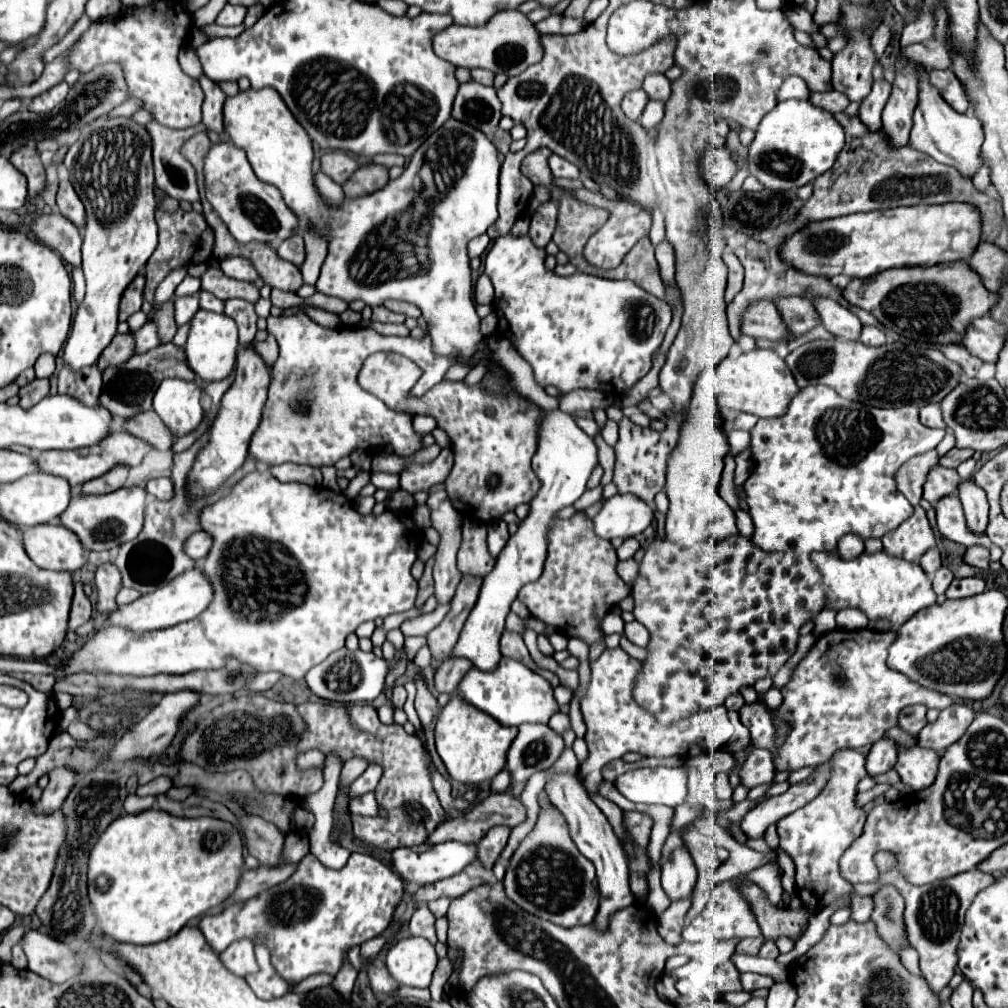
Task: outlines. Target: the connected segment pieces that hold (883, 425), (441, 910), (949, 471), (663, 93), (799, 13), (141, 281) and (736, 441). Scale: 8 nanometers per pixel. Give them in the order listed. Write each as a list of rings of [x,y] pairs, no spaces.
[[[809,386],[803,388],[801,392],[797,392],[795,400],[789,404],[789,412],[785,412],[785,416],[779,416],[777,420],[759,420],[753,430],[751,430],[751,452],[753,452],[753,472],[747,478],[747,482],[743,484],[743,490],[747,492],[747,504],[749,504],[749,514],[753,518],[753,542],[765,550],[765,552],[813,552],[813,550],[835,550],[837,548],[837,540],[849,532],[859,534],[863,540],[869,536],[877,536],[881,538],[883,534],[891,532],[893,528],[897,528],[903,520],[907,520],[913,512],[913,506],[909,504],[909,500],[897,490],[893,474],[897,472],[897,468],[907,462],[911,456],[925,452],[929,448],[935,448],[941,438],[945,436],[945,430],[933,430],[927,428],[919,422],[919,410],[913,406],[899,406],[899,408],[873,408],[861,402],[853,402],[853,400],[841,400],[841,396],[837,396],[837,392],[833,392],[833,388],[829,386]]]
[[[441,896],[441,898],[433,900],[433,902],[429,902],[427,906],[429,906],[429,910],[435,914],[435,918],[441,918],[441,916],[445,916],[445,914],[447,914],[449,902],[451,902],[451,900],[449,900],[447,896]]]
[[[941,464],[933,466],[927,474],[927,482],[923,484],[923,498],[935,504],[939,498],[957,492],[961,478],[955,468],[945,468]]]
[[[651,72],[643,80],[643,90],[653,98],[667,100],[671,96],[671,80],[667,80],[667,76],[661,72]]]
[[[785,6],[783,12],[785,12],[785,16],[789,18],[789,22],[791,22],[795,28],[799,28],[799,30],[803,30],[803,32],[817,32],[817,24],[811,22],[811,14],[809,14],[805,8]]]
[[[143,272],[129,284],[129,288],[123,292],[121,298],[121,308],[119,308],[119,320],[125,322],[131,314],[141,310],[143,304],[143,286],[145,286],[145,276]]]
[[[731,430],[729,432],[729,444],[731,444],[733,454],[739,454],[741,450],[749,448],[749,432],[745,432],[745,430]]]

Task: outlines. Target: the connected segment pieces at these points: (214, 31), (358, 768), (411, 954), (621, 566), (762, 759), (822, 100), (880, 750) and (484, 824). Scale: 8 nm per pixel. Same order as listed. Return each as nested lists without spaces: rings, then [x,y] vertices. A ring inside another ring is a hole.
[[[215,23],[205,25],[199,28],[200,31],[204,32],[207,35],[209,40],[212,40],[217,37],[235,38],[239,36],[239,34],[241,34],[244,29],[245,27],[243,24],[234,27],[222,27]]]
[[[363,758],[347,760],[347,762],[343,764],[343,770],[341,770],[341,786],[339,786],[339,788],[345,788],[347,784],[351,784],[367,766],[369,766],[369,762],[363,760]]]
[[[409,936],[387,952],[385,966],[399,984],[427,988],[437,966],[437,954],[433,944],[429,944],[425,938]]]
[[[631,558],[631,560],[625,560],[625,562],[619,562],[619,564],[617,564],[617,572],[619,572],[619,576],[625,580],[627,588],[631,590],[631,588],[633,588],[633,584],[635,584],[637,572],[639,572],[637,562],[635,562],[633,558]]]
[[[755,748],[739,770],[741,786],[745,786],[749,790],[755,786],[761,786],[761,784],[771,784],[773,776],[775,776],[775,768],[773,768],[771,752],[761,750],[761,748]]]
[[[827,90],[827,92],[811,92],[809,102],[811,102],[813,106],[817,106],[817,108],[823,108],[823,110],[831,112],[831,114],[841,112],[841,110],[849,104],[847,96],[843,96],[843,94],[841,94],[841,92],[837,92],[837,90]]]
[[[883,736],[871,746],[871,752],[867,756],[867,772],[869,774],[885,774],[889,772],[897,762],[897,742],[889,736]]]
[[[505,792],[503,794],[489,794],[481,804],[473,806],[469,812],[457,814],[455,818],[449,818],[443,824],[439,824],[435,828],[435,832],[429,834],[429,838],[427,838],[425,844],[441,844],[441,842],[447,842],[447,840],[457,840],[457,842],[473,844],[473,842],[479,842],[487,834],[487,830],[493,828],[493,826],[497,826],[497,824],[515,828],[515,826],[519,826],[525,820],[527,820],[527,808],[521,802],[521,798],[515,798],[515,796],[505,794]]]

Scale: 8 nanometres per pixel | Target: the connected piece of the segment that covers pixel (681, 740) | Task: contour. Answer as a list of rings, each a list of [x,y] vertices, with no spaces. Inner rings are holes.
[[[621,648],[605,650],[597,660],[589,664],[591,680],[581,698],[581,712],[587,724],[585,742],[589,748],[587,760],[579,766],[579,776],[589,778],[589,792],[599,794],[599,786],[603,782],[603,766],[611,760],[621,758],[627,752],[637,752],[641,756],[701,756],[707,752],[721,750],[733,736],[733,724],[727,716],[725,708],[715,708],[709,712],[699,712],[687,716],[685,720],[677,720],[677,724],[657,724],[645,708],[641,708],[633,700],[633,684],[637,684],[637,672],[641,670],[641,662],[627,656]]]

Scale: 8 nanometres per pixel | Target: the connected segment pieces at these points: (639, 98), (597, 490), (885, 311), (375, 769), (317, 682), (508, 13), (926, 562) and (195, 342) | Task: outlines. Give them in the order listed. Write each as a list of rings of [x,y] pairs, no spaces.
[[[633,90],[623,98],[621,110],[625,112],[625,116],[629,116],[629,120],[639,120],[639,116],[647,104],[647,98],[649,96],[643,90]]]
[[[598,485],[593,490],[586,490],[585,493],[574,503],[574,508],[577,511],[585,510],[592,504],[602,499],[603,487]]]
[[[951,262],[951,264],[937,264],[937,266],[905,266],[905,268],[893,268],[879,272],[871,278],[855,278],[845,290],[843,296],[853,304],[867,312],[871,312],[885,328],[903,334],[909,340],[921,340],[929,344],[959,344],[961,332],[969,328],[969,320],[975,320],[977,316],[987,316],[991,308],[999,302],[999,296],[995,292],[989,292],[981,284],[981,276],[969,268],[967,262]]]
[[[371,764],[371,766],[351,784],[349,794],[351,794],[351,796],[357,796],[357,794],[365,794],[367,790],[373,790],[373,788],[377,786],[381,774],[383,774],[383,768],[381,768],[379,764]]]
[[[337,650],[333,652],[325,662],[313,666],[309,670],[309,674],[305,676],[305,682],[309,686],[309,690],[329,702],[341,702],[341,704],[355,704],[355,702],[373,702],[381,690],[383,690],[383,682],[385,682],[385,674],[387,674],[387,662],[383,658],[377,658],[373,652],[349,652],[349,650]]]
[[[501,10],[483,26],[451,24],[433,36],[433,50],[453,66],[485,68],[491,72],[505,72],[507,76],[517,76],[527,66],[537,64],[543,58],[535,26],[519,10]]]
[[[929,548],[929,552],[925,552],[925,556],[921,556],[919,564],[921,564],[921,568],[931,576],[931,574],[941,566],[939,550],[937,550],[937,548]]]
[[[197,310],[195,316],[189,322],[189,336],[185,342],[185,356],[189,368],[207,382],[223,380],[229,376],[229,372],[235,368],[235,350],[237,350],[237,326],[233,324],[233,318],[217,312]]]

